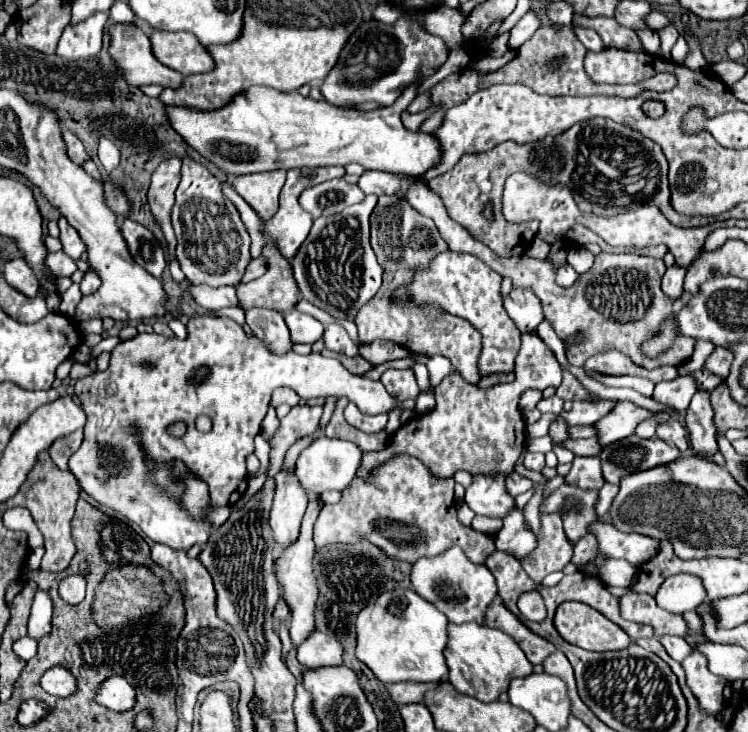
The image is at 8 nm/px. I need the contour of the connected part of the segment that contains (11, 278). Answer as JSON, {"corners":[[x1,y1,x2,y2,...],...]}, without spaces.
{"corners":[[14,258,14,260,8,260,2,268,4,272,4,278,10,286,14,286,18,292,34,298,40,290,38,286,38,280,34,278,34,272,26,266,26,262,22,262,22,258]]}

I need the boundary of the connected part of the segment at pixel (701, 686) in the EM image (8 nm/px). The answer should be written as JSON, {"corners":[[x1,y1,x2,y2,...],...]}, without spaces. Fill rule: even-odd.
{"corners":[[694,650,682,662,682,668,686,672,686,684,690,686,704,714,718,714,730,704,732,698,730,682,726,678,710,674,710,670,706,668,706,658,702,658,702,654]]}

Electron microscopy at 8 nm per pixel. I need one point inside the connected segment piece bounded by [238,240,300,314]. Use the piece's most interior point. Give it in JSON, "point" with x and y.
{"point":[276,290]}

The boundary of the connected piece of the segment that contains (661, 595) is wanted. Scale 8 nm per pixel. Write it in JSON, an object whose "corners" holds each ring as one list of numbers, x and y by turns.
{"corners":[[692,574,666,578,656,594,656,604,674,614,696,610,702,602,706,602,706,590,702,590,702,582]]}

